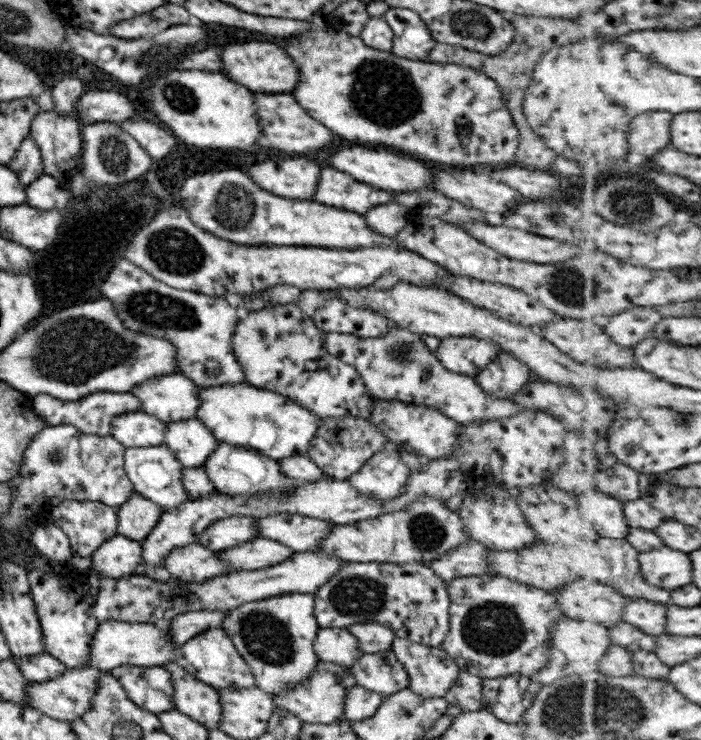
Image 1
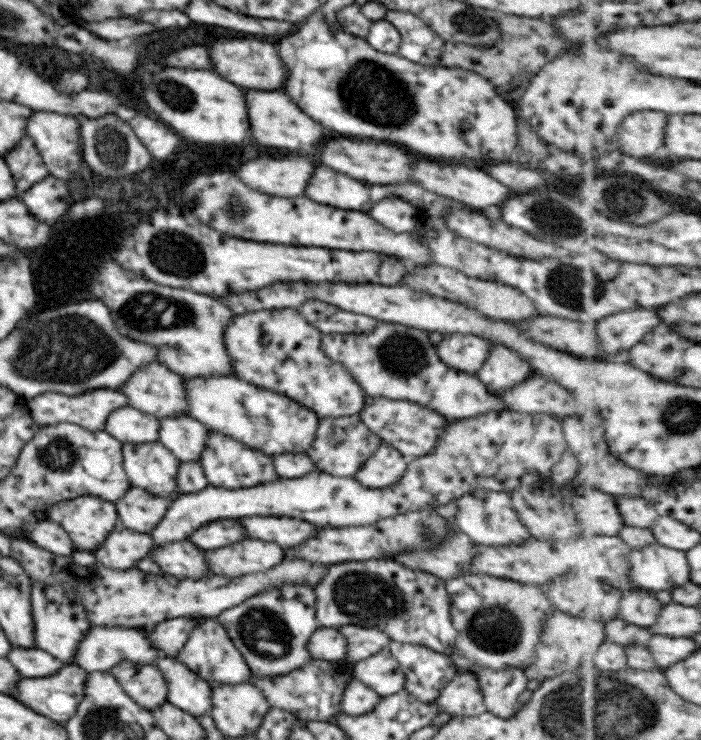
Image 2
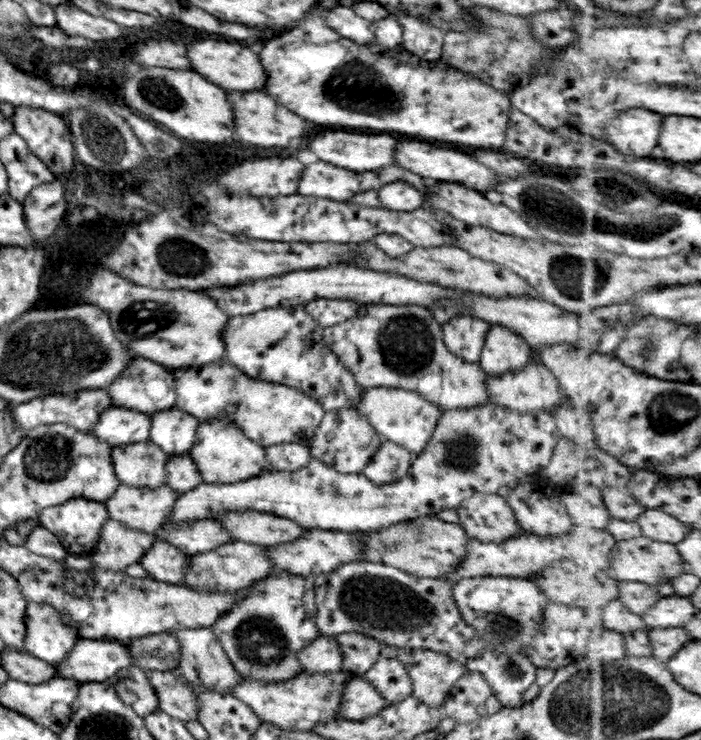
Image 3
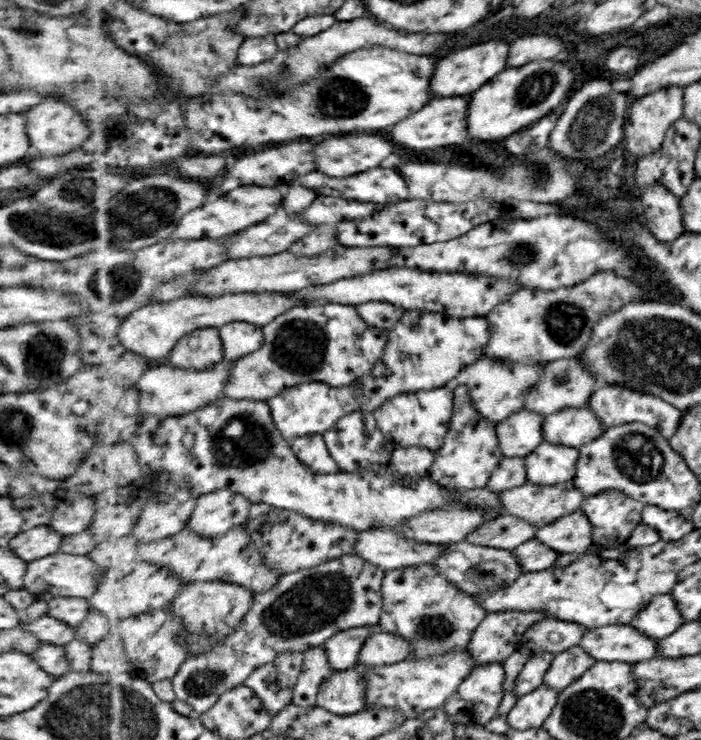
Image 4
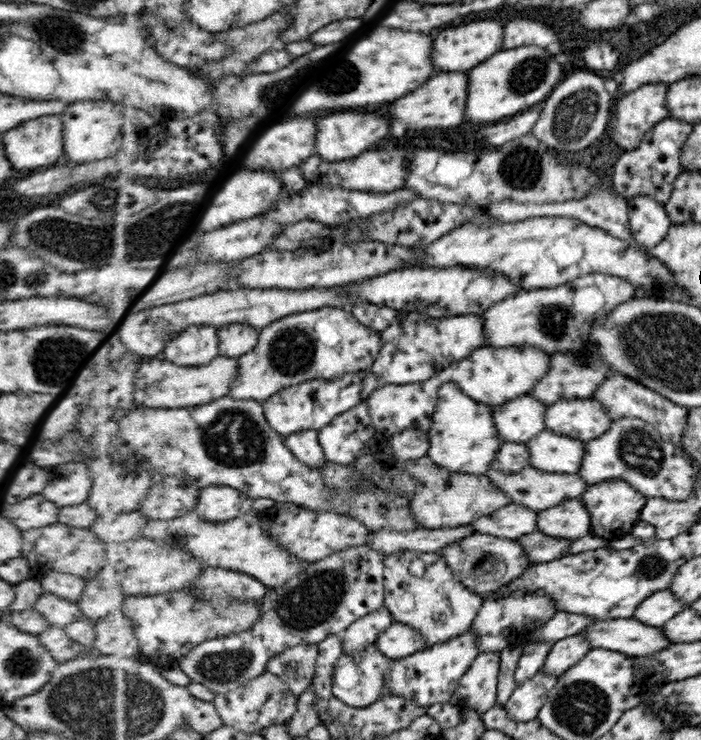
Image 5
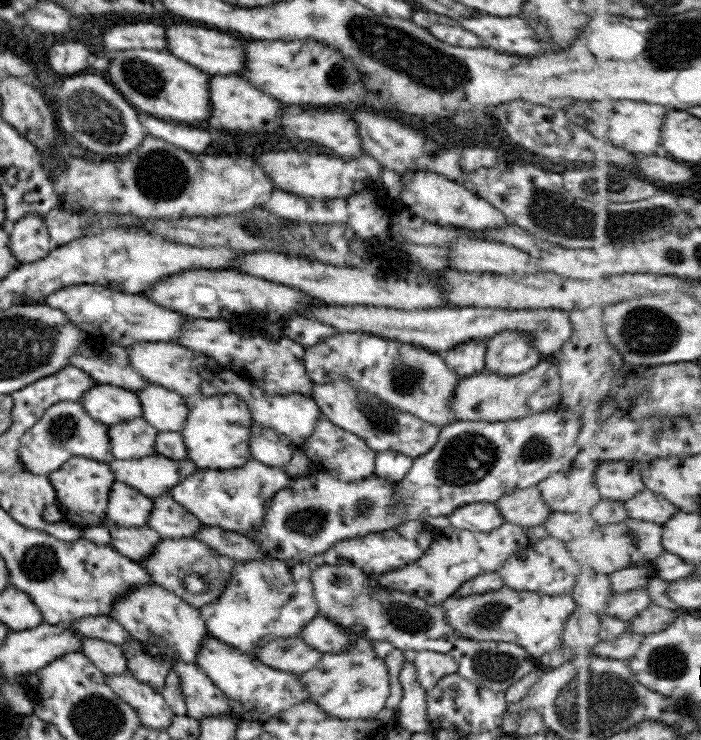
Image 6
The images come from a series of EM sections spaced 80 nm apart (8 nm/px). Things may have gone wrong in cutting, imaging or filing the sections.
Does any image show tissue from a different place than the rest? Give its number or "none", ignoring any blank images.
none

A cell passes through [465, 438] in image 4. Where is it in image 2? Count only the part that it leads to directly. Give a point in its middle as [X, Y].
[227, 464]

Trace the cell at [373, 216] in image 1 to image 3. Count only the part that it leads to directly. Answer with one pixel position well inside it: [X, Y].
[398, 197]

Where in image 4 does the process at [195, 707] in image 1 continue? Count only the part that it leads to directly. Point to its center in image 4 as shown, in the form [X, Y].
[531, 678]

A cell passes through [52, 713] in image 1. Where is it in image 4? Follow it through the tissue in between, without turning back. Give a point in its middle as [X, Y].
[659, 680]

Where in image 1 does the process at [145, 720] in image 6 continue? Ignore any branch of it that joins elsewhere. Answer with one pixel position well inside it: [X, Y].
[185, 731]

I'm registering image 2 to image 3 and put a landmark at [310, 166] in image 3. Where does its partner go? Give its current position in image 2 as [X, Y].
[311, 168]

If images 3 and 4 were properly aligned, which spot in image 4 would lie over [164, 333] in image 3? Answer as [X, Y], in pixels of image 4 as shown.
[538, 333]

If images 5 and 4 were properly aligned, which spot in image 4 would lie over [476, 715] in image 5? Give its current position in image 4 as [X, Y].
[480, 718]

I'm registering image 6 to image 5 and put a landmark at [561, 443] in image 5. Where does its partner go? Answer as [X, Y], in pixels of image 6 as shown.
[132, 431]

